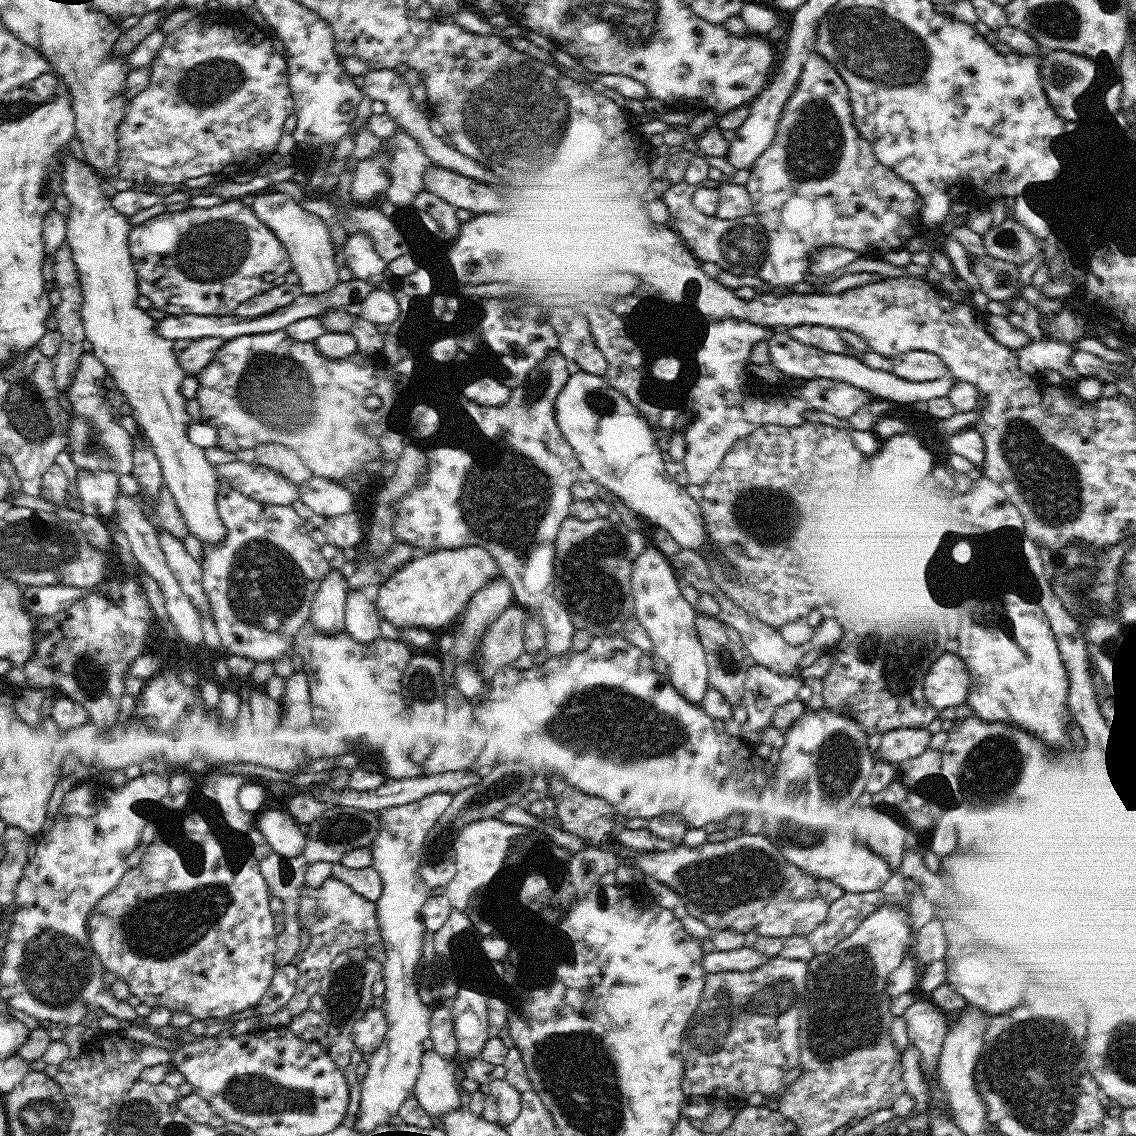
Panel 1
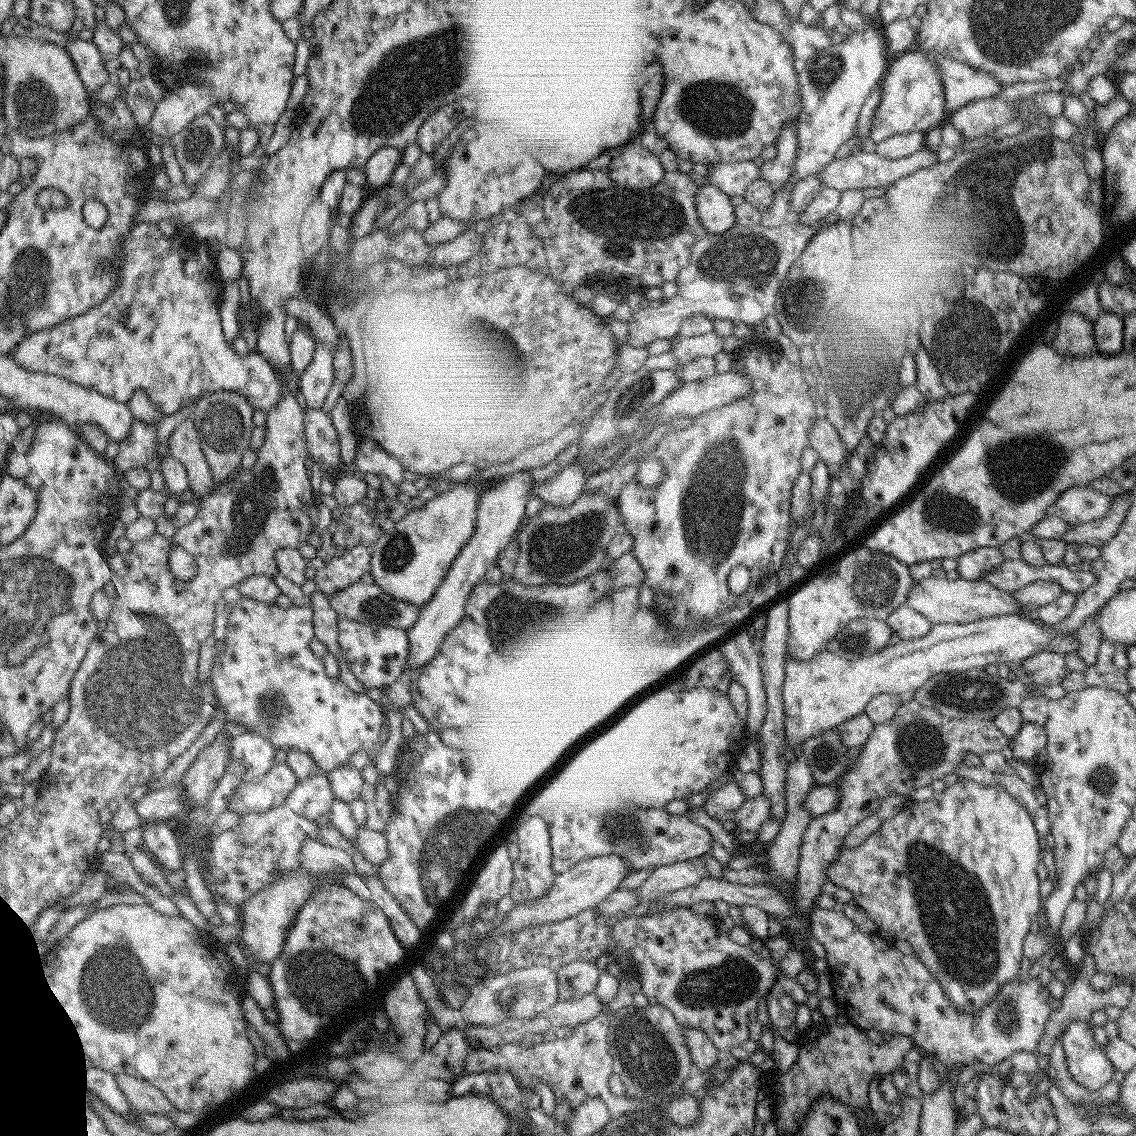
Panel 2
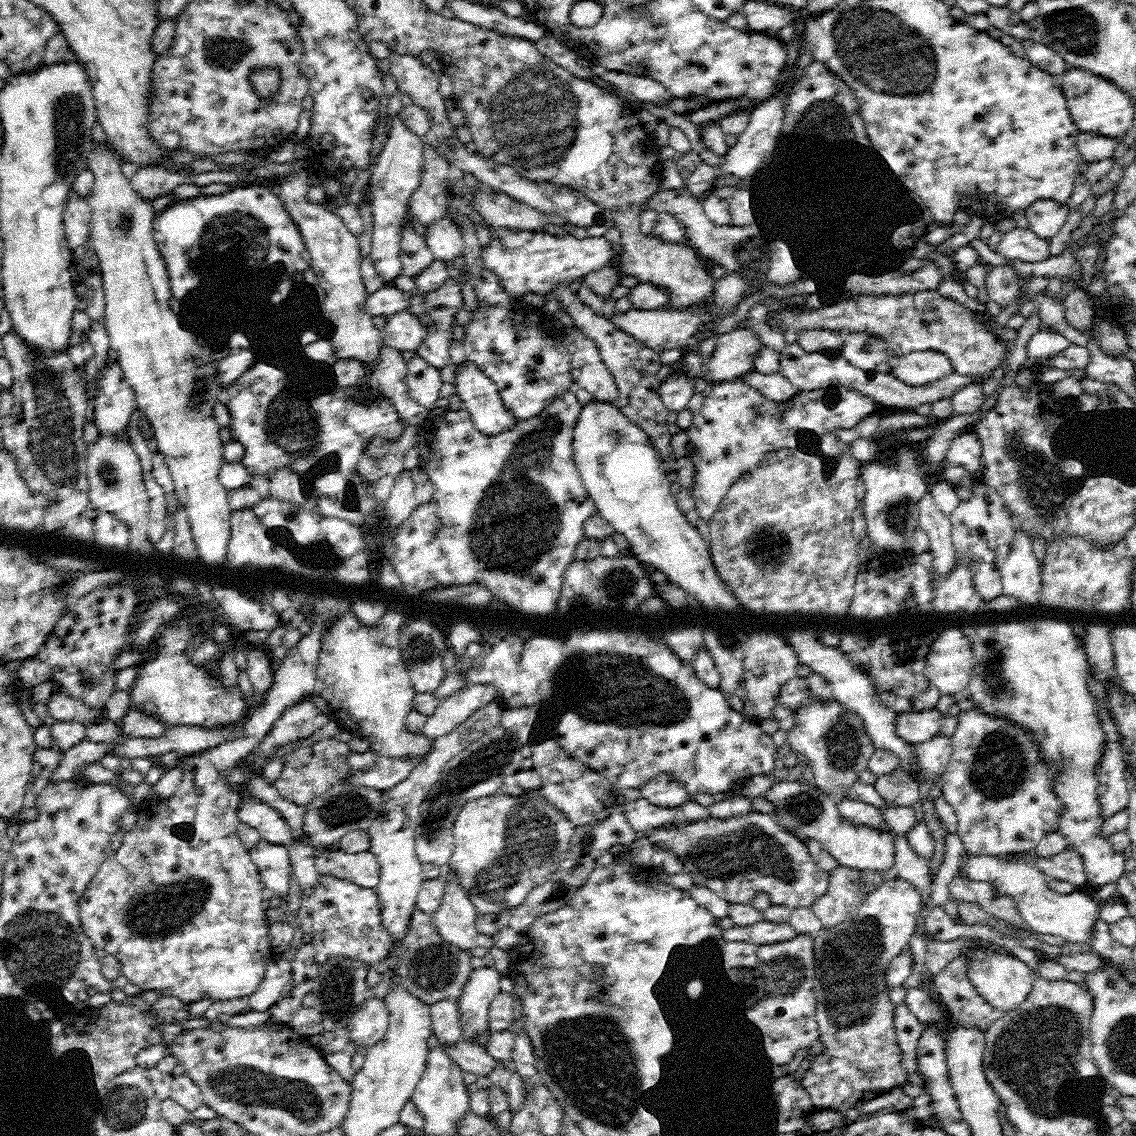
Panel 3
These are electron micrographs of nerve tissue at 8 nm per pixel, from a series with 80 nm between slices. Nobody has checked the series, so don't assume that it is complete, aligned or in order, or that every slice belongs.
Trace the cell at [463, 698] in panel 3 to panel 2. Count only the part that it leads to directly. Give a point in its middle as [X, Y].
[744, 661]

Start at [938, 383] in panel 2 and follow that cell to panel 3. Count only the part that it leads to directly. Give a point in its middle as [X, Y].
[763, 933]

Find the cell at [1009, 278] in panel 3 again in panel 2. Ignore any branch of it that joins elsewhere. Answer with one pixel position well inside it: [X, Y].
[213, 182]

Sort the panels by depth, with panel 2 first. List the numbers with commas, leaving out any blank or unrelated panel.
2, 1, 3

